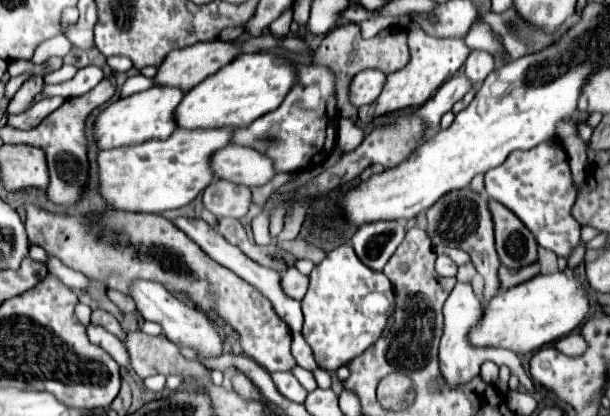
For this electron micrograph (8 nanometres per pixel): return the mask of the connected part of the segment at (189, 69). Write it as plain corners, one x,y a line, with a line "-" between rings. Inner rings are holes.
207,42
193,44
189,48
171,52
153,78
153,86
171,86
179,90
189,90
197,86
205,76
215,74
221,66
229,64
239,56
239,50
227,42

